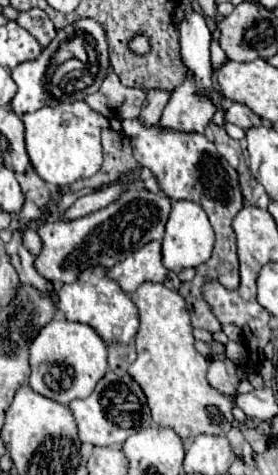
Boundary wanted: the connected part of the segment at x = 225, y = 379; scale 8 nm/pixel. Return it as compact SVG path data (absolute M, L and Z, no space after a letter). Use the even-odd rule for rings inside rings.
M211 361L209 363L209 373L207 381L213 389L217 389L223 395L235 397L237 395L237 385L243 379L243 369L235 365L233 361Z

